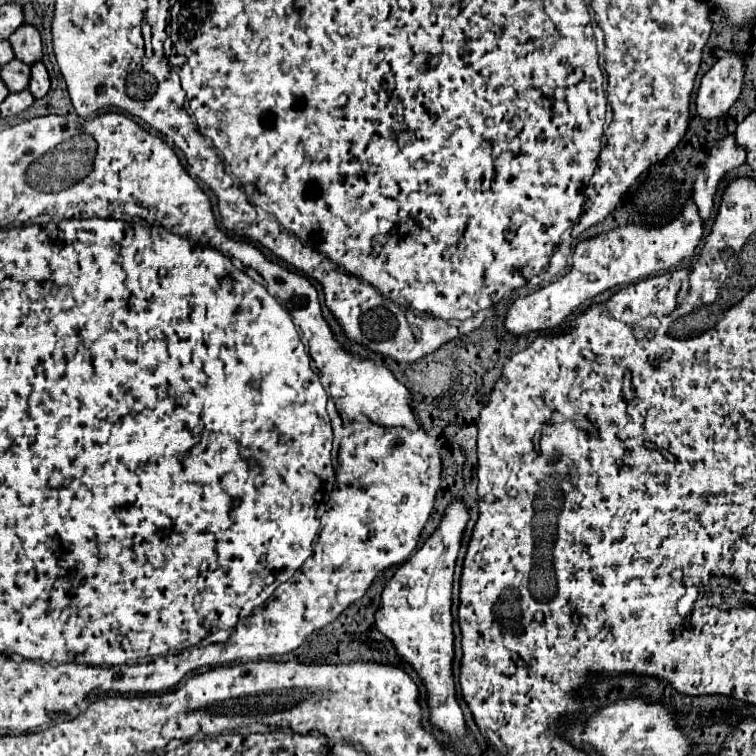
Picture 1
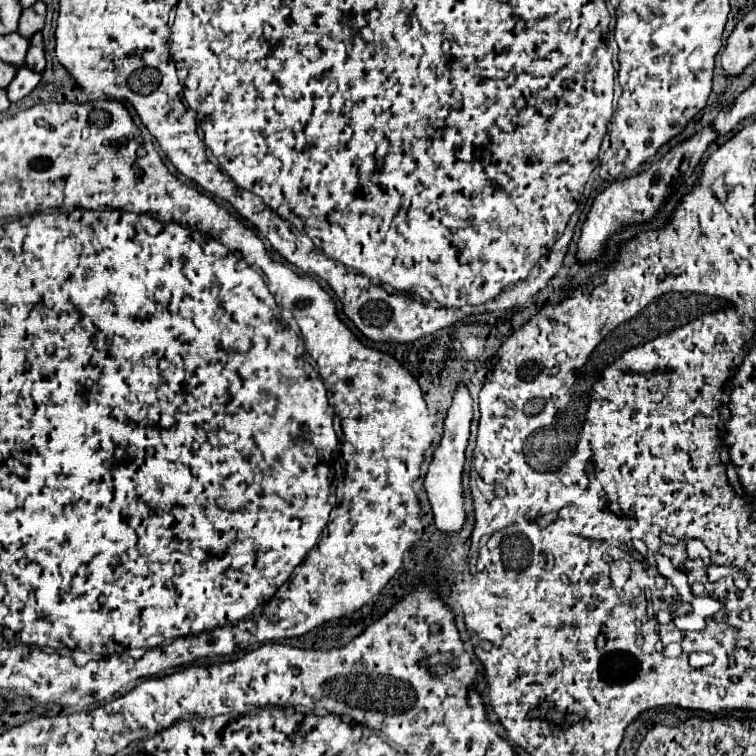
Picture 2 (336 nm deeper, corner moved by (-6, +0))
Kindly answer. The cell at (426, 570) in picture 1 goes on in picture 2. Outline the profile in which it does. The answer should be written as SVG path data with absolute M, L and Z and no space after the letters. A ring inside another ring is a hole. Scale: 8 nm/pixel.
M464 383L458 385L452 397L452 405L448 409L448 415L444 419L444 433L440 443L434 447L432 461L428 465L428 473L424 479L424 489L428 493L428 499L432 503L434 521L440 531L458 533L464 525L464 499L462 499L462 467L464 467L464 451L470 437L470 421L472 421L472 397L468 393L468 387Z

